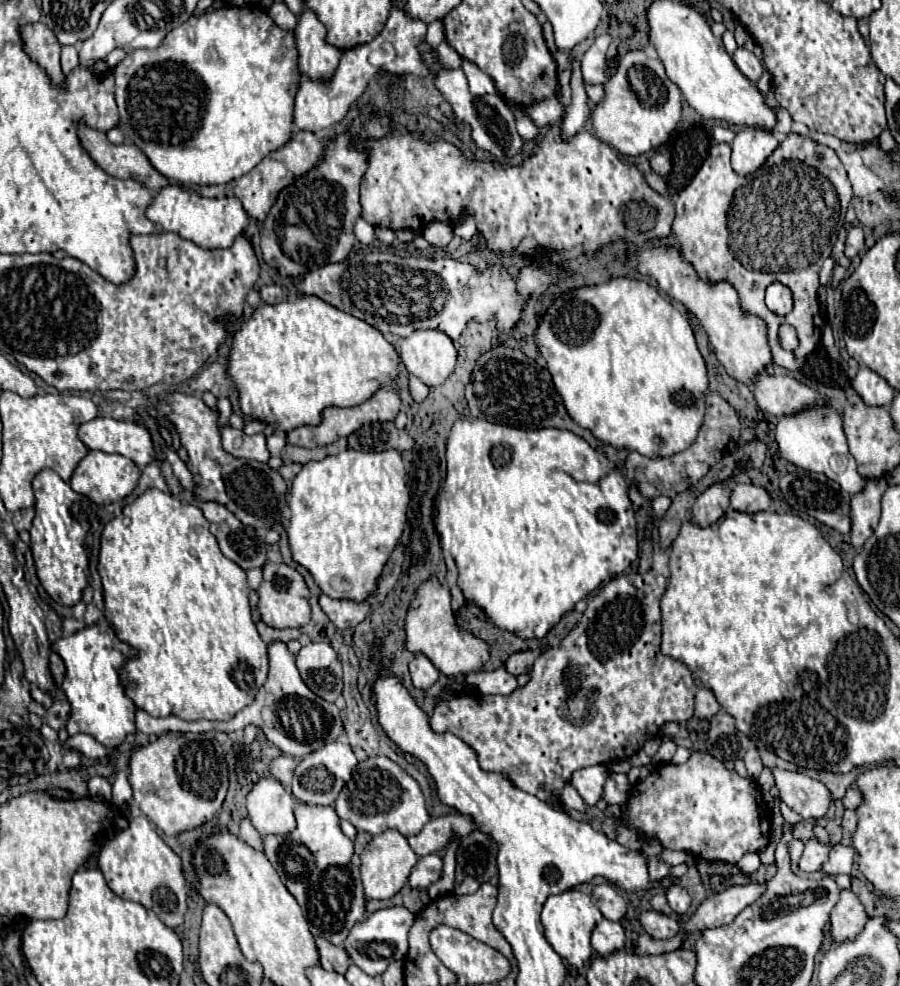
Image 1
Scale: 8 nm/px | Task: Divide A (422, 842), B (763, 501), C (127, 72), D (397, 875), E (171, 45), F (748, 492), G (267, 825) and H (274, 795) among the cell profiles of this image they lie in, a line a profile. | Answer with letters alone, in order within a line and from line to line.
A
B F
C E
D
G H

